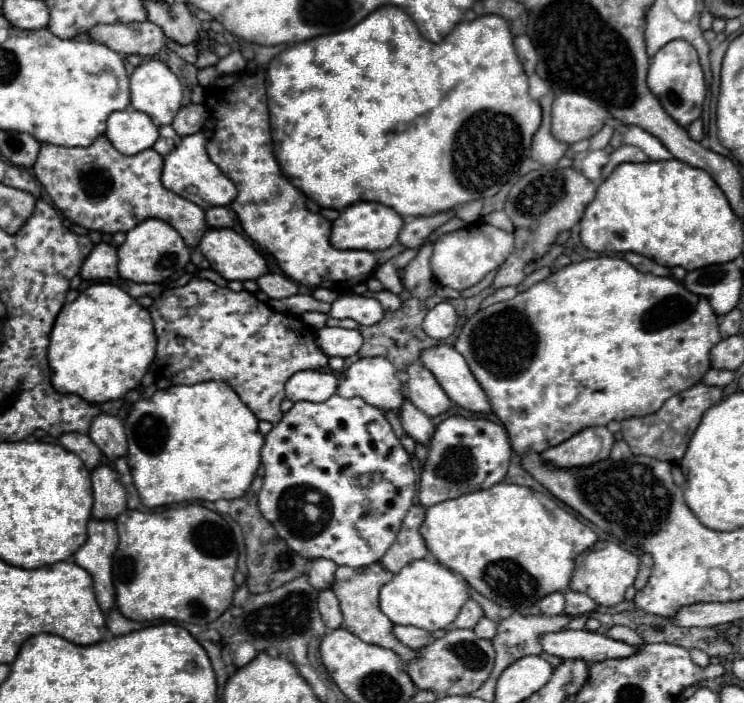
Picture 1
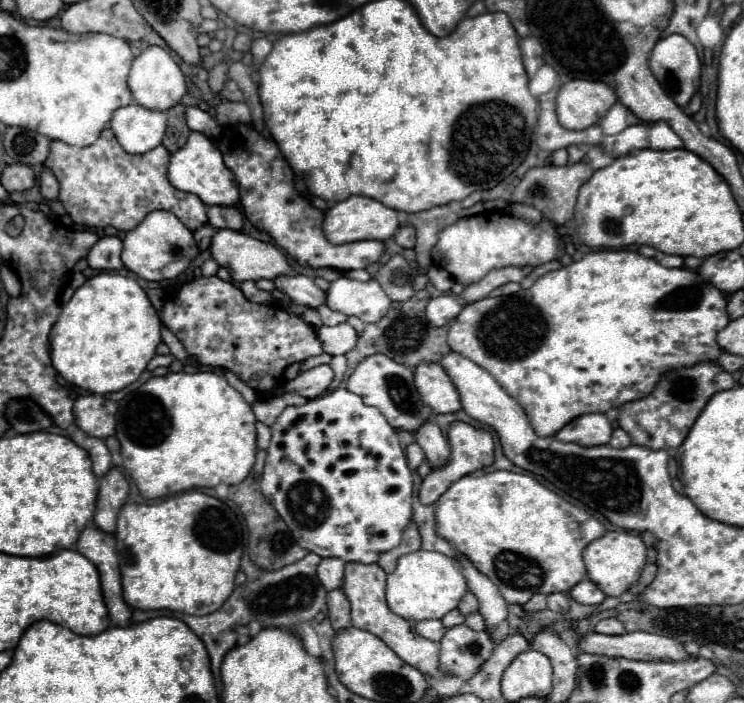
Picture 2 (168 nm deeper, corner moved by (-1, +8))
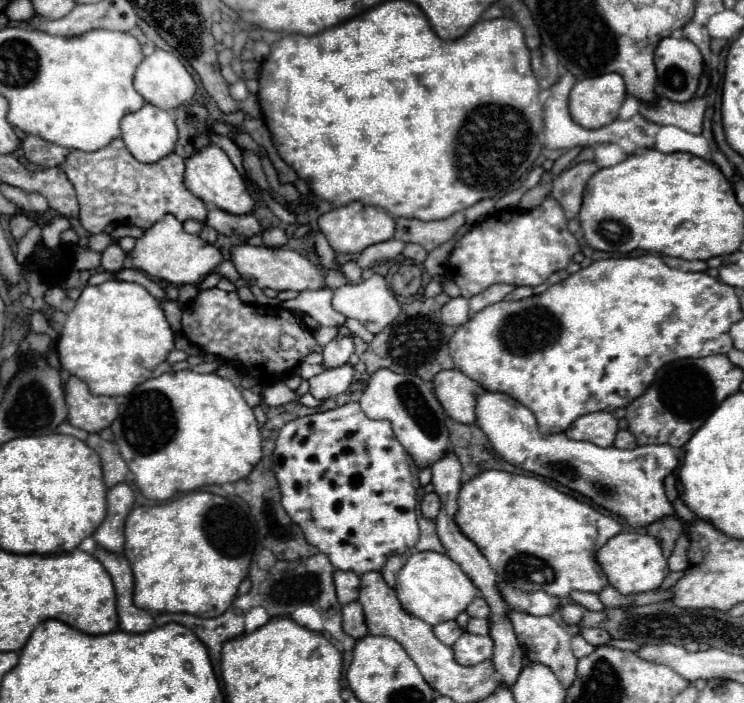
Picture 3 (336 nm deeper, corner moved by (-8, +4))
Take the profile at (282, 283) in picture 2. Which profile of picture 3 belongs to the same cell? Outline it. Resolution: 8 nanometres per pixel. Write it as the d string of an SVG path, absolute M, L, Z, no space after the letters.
M306 290L300 292L298 298L288 300L282 304L286 310L294 312L294 314L308 314L312 316L320 326L344 326L346 324L346 316L336 312L332 308L332 290Z

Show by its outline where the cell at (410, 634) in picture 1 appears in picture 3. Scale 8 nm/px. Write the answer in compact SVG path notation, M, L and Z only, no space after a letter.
M448 620L448 622L442 622L442 624L436 624L436 626L434 626L434 634L436 634L438 640L444 642L446 646L452 646L452 644L460 638L462 632L464 632L464 630L462 630L454 620Z

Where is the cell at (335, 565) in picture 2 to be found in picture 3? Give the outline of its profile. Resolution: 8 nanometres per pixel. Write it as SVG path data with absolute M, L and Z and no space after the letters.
M334 572L334 584L336 584L336 594L340 604L350 604L352 600L358 600L358 590L360 590L360 578L354 572Z

